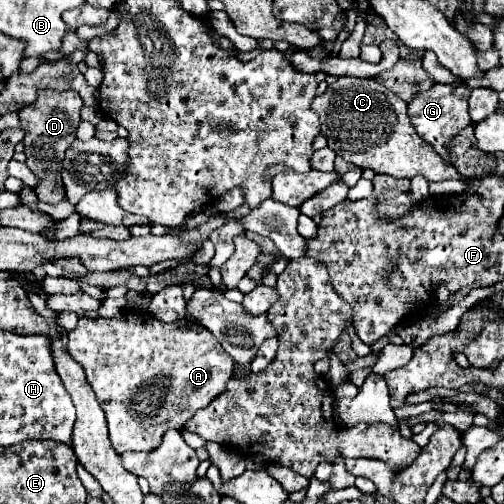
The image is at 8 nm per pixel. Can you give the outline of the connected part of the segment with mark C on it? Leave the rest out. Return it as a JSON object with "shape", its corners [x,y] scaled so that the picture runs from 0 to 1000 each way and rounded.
{"shape":[[[667,155],[643,187],[619,198],[619,218],[635,230],[635,254],[651,278],[651,294],[718,337],[738,333],[742,341],[786,353],[821,353],[837,345],[853,361],[913,353],[905,333],[885,325],[877,310],[829,270],[813,246],[806,202],[766,179],[750,159]]]}

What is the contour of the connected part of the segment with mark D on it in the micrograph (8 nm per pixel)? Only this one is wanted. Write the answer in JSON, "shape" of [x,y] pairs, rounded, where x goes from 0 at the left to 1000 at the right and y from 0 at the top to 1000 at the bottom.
{"shape":[[[91,179],[75,187],[71,202],[44,218],[40,242],[48,258],[48,306],[52,306],[52,329],[67,341],[67,349],[79,357],[67,373],[79,401],[91,405],[119,405],[131,397],[131,377],[123,361],[123,317],[127,302],[143,290],[151,278],[151,254],[159,246],[159,214],[163,194],[147,179],[131,183],[107,183]]]}

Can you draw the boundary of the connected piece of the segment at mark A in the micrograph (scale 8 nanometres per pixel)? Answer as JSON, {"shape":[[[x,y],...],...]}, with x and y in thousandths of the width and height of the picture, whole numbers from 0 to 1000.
{"shape":[[[238,619],[218,635],[163,627],[151,651],[135,659],[135,698],[171,734],[171,750],[210,821],[218,877],[234,901],[254,893],[306,893],[333,849],[357,853],[389,813],[413,806],[448,774],[448,758],[464,742],[464,714],[440,694],[417,655],[385,647],[369,631],[325,643],[290,619]]]}

